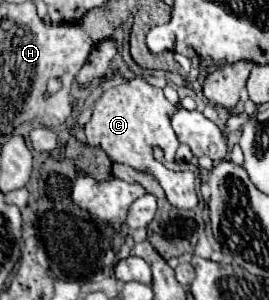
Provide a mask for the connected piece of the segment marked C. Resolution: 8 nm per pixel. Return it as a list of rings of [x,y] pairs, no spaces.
[[[131,78],[123,84],[111,86],[107,94],[99,96],[91,112],[91,120],[85,124],[85,136],[87,136],[87,144],[93,148],[101,148],[113,164],[121,162],[121,164],[131,166],[137,172],[151,174],[163,188],[171,206],[195,208],[199,199],[195,192],[193,173],[172,171],[153,158],[153,148],[159,146],[167,161],[176,160],[176,152],[180,143],[171,128],[171,112],[173,112],[173,104],[167,100],[161,88],[151,86],[143,78]]]

